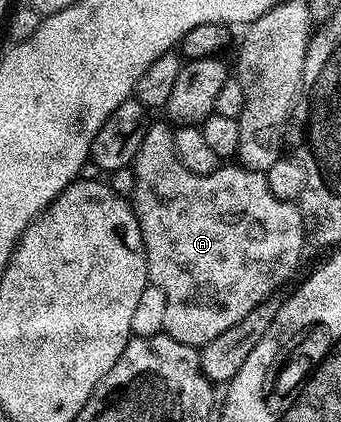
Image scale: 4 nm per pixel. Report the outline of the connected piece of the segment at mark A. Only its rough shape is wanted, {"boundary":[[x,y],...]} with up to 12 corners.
{"boundary":[[148,123],[133,207],[163,332],[198,350],[294,274],[298,203],[193,174]]}

